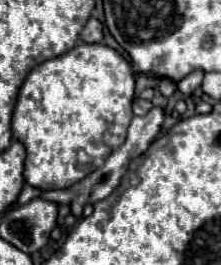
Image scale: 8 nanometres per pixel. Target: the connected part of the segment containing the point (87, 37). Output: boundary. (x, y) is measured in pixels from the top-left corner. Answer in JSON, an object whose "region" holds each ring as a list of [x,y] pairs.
{"region":[[[91,18],[85,24],[83,32],[81,32],[81,40],[85,44],[101,44],[103,42],[103,26],[101,26],[101,22],[95,20],[95,18]]]}

